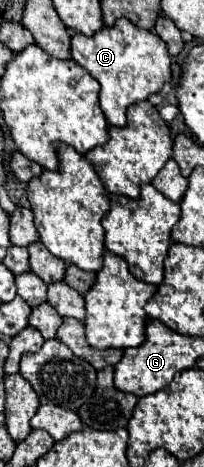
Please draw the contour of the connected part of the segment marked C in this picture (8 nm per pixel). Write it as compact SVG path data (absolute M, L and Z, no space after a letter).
M119 19L113 27L105 27L93 37L75 33L71 39L71 57L99 81L101 109L113 127L125 127L127 107L145 101L151 93L159 93L171 81L171 55L165 43L157 33L139 29L129 19Z

